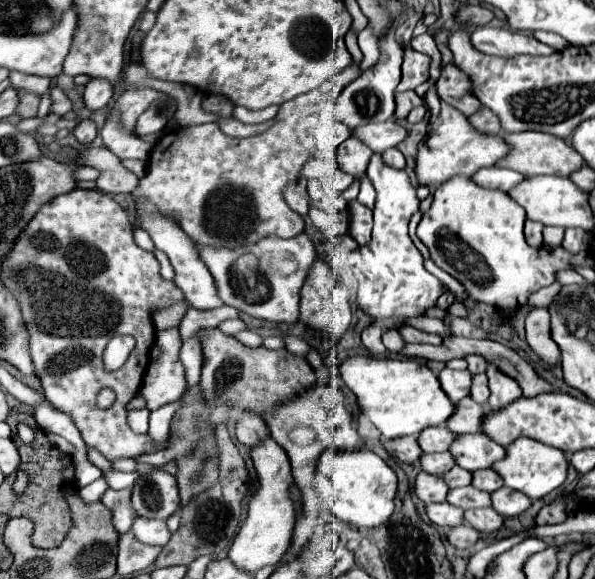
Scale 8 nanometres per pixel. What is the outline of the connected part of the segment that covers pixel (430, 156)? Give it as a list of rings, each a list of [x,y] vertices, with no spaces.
[[[431,87],[425,97],[433,115],[429,121],[427,139],[419,145],[419,155],[417,155],[417,179],[421,185],[429,185],[429,183],[441,185],[443,181],[447,181],[457,173],[471,177],[479,169],[493,167],[497,161],[507,157],[511,149],[503,137],[477,131],[465,115],[461,115],[457,109],[443,103],[441,99],[437,99],[435,87]]]

